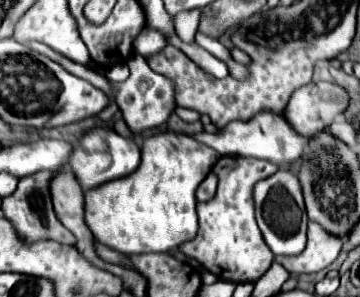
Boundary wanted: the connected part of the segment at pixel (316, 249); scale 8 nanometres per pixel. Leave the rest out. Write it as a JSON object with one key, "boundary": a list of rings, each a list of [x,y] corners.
{"boundary":[[[310,222],[306,250],[298,256],[276,256],[276,262],[280,262],[290,274],[312,274],[330,266],[340,250],[340,238],[330,236],[326,230],[322,230],[322,226]]]}

